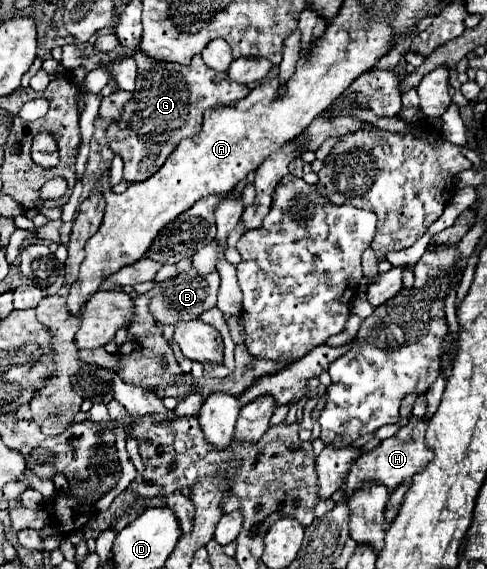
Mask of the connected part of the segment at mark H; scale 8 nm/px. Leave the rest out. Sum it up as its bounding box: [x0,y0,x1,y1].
[331,370,445,502]

